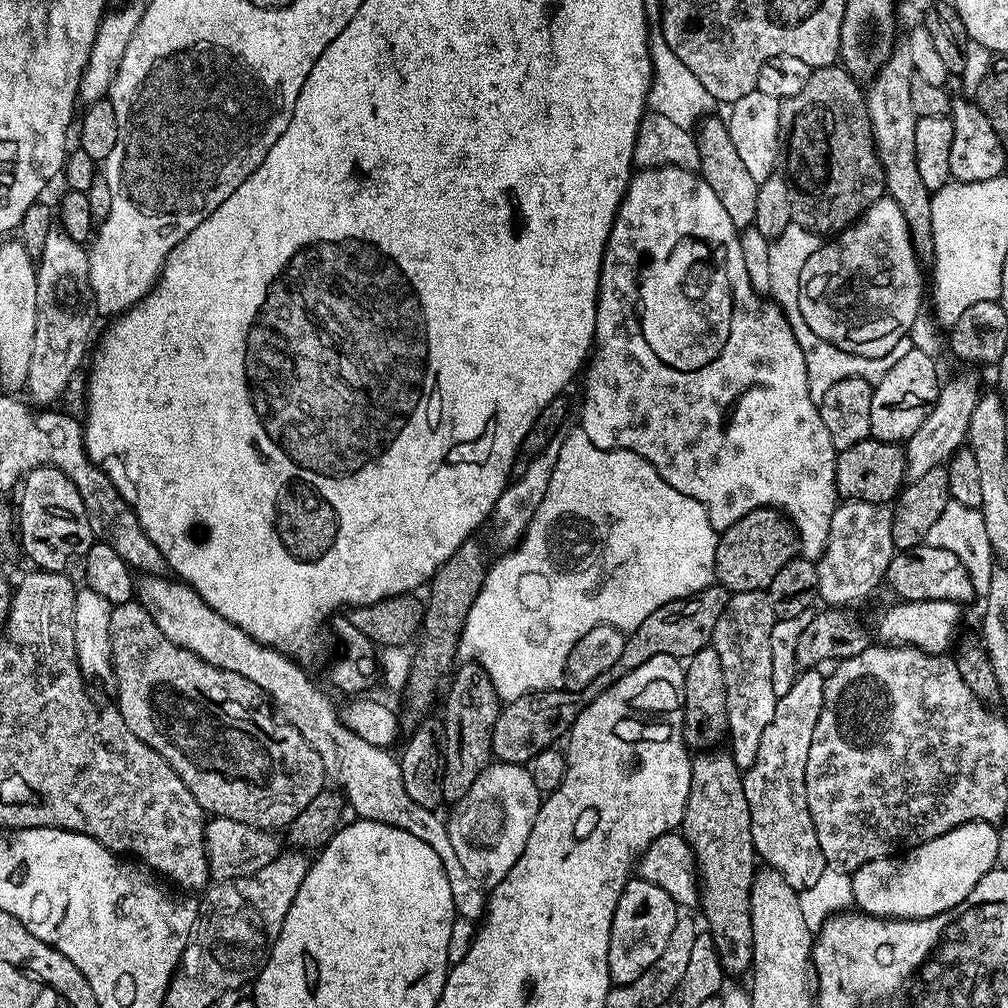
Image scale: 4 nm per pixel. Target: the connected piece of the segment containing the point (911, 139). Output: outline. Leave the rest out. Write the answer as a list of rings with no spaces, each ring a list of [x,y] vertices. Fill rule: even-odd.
[[[906,44],[899,45],[892,51],[886,67],[878,74],[880,79],[867,91],[868,116],[871,118],[876,152],[883,167],[885,187],[925,189],[925,183],[918,173],[917,154],[915,153],[915,129],[918,118],[911,105],[910,82],[914,79],[915,68],[911,61],[910,50]]]

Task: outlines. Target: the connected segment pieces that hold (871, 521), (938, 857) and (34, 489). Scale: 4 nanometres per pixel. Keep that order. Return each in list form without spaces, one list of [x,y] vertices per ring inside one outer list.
[[[861,500],[837,503],[834,518],[830,518],[826,550],[822,558],[815,561],[819,599],[828,606],[852,606],[848,604],[870,595],[887,577],[888,567],[897,551],[892,533],[891,507]]]
[[[971,820],[938,838],[903,854],[866,862],[851,873],[854,904],[865,916],[894,920],[921,920],[956,908],[978,886],[982,877],[997,867],[1000,834],[996,824]]]
[[[43,466],[35,468],[23,477],[19,492],[18,540],[20,536],[25,554],[36,563],[33,565],[37,569],[46,572],[65,571],[75,556],[76,559],[83,558],[91,550],[94,537],[86,518],[86,506],[82,506],[82,498],[74,482],[70,482],[62,470]]]

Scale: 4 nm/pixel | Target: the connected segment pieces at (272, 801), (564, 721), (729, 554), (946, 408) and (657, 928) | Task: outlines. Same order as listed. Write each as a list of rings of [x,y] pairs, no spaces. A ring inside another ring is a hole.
[[[138,602],[113,607],[110,638],[116,680],[115,707],[120,709],[132,733],[154,749],[176,771],[178,778],[182,778],[205,813],[234,818],[234,822],[246,822],[255,828],[284,830],[298,814],[302,814],[302,810],[306,810],[306,806],[310,806],[319,792],[325,791],[324,763],[310,742],[306,742],[294,726],[277,719],[263,699],[248,696],[249,685],[238,682],[233,672],[218,670],[218,666],[202,662],[198,654],[174,646],[174,642],[154,626],[154,618],[150,618]]]
[[[545,690],[543,692],[531,692],[517,700],[507,701],[501,707],[498,714],[498,722],[494,722],[494,734],[492,735],[492,755],[497,761],[506,764],[527,765],[544,748],[553,747],[558,741],[563,741],[570,731],[570,725],[576,720],[577,714],[583,710],[586,700],[576,690]]]
[[[759,508],[754,514],[734,522],[734,526],[723,529],[719,533],[720,541],[716,551],[716,580],[719,587],[727,588],[729,593],[738,592],[762,592],[772,583],[775,574],[786,563],[798,556],[798,541],[796,539],[796,527],[791,520],[783,514],[768,514],[765,509]]]
[[[956,376],[949,384],[947,381],[941,387],[938,402],[934,402],[922,426],[918,426],[918,430],[914,430],[912,437],[903,445],[909,481],[922,478],[922,474],[929,470],[947,465],[954,453],[961,451],[962,445],[968,439],[970,414],[974,412],[974,406],[980,401],[981,395],[982,388],[976,385],[972,376]]]
[[[639,878],[629,879],[622,890],[622,898],[618,898],[612,923],[610,967],[613,985],[634,982],[642,973],[650,970],[658,958],[662,958],[662,950],[666,950],[666,942],[670,942],[677,915],[678,906],[674,898],[666,894],[662,886],[654,886],[654,882]]]

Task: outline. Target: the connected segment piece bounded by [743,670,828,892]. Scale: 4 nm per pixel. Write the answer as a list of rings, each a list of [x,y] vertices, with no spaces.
[[[804,670],[797,675],[794,686],[790,686],[790,690],[786,690],[786,694],[776,701],[774,718],[762,733],[762,742],[758,742],[758,758],[754,766],[743,773],[744,793],[750,806],[751,840],[755,844],[757,855],[763,861],[765,859],[764,862],[769,867],[780,872],[797,892],[815,885],[828,866],[818,845],[818,834],[814,830],[810,806],[806,802],[806,758],[810,742],[814,738],[814,726],[818,726],[818,718],[822,714],[825,679],[825,673],[820,670]]]

